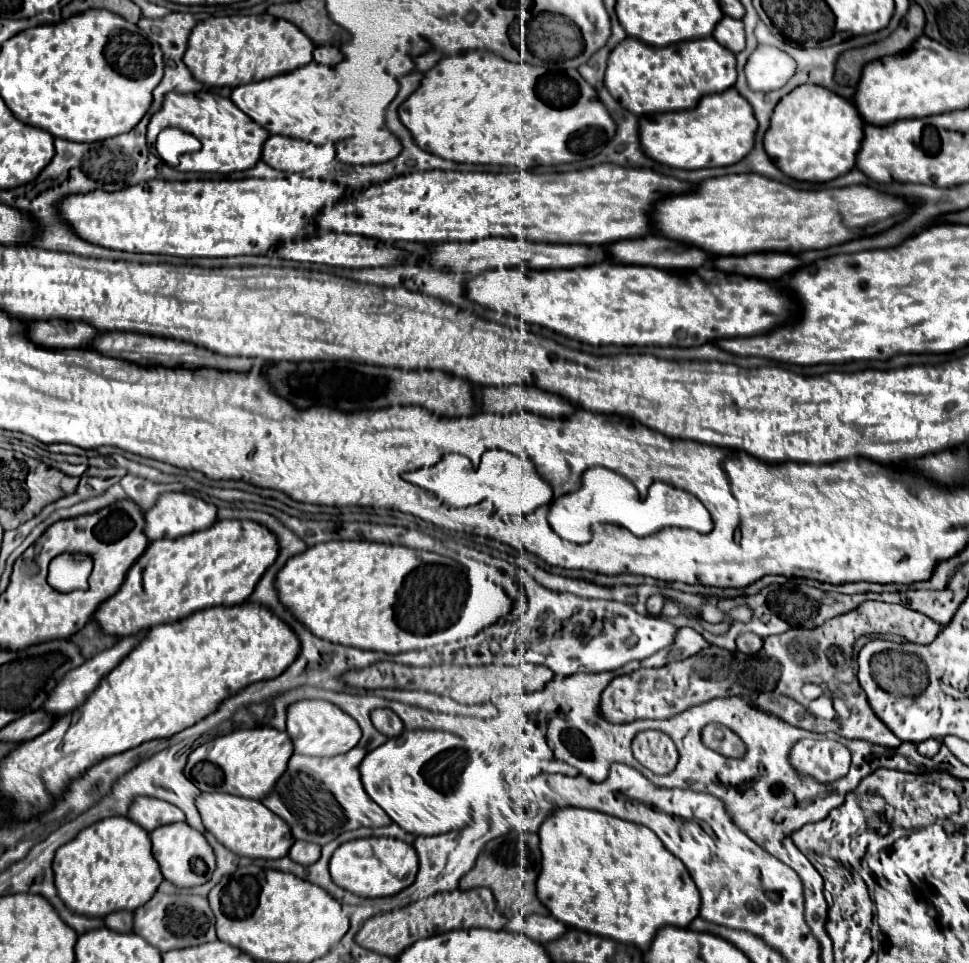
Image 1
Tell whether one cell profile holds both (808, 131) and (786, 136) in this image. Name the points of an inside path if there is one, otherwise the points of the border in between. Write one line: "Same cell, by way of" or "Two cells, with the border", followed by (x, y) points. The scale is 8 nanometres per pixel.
Same cell, by way of (797, 133)

